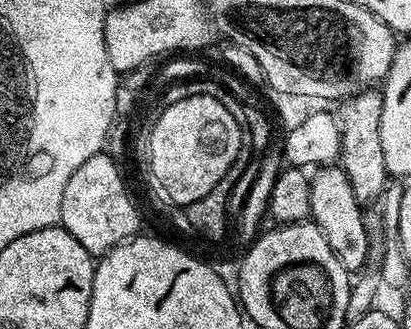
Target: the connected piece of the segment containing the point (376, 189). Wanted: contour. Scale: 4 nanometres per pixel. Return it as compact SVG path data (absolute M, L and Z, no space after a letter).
M371 90L349 96L337 105L338 133L342 135L340 145L340 167L350 180L352 194L359 204L369 206L383 195L388 183L384 162L384 150L380 150L380 114L382 113L381 91Z

